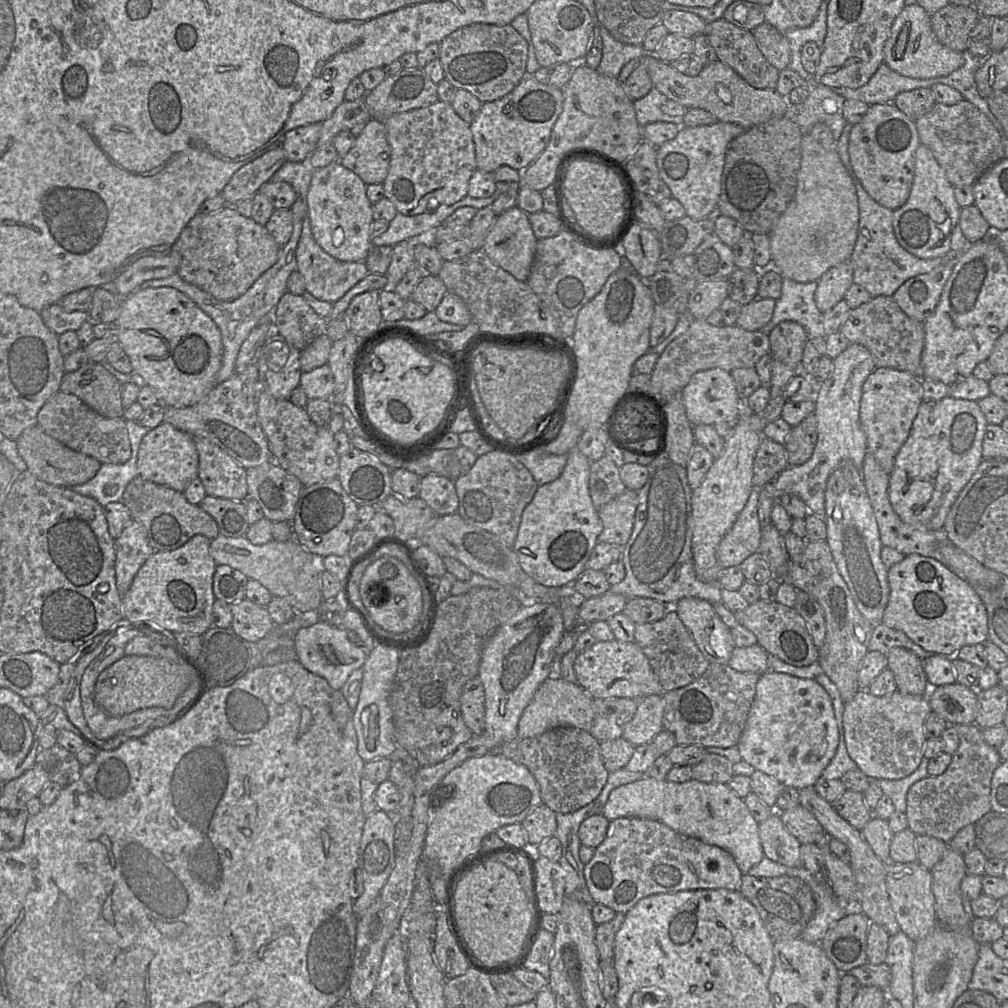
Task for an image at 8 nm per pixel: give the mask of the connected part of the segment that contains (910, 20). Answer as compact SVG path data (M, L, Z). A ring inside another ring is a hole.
M918 4L905 5L893 21L890 35L884 45L884 63L895 72L912 78L946 76L966 62L961 53L941 44L931 27L931 15Z

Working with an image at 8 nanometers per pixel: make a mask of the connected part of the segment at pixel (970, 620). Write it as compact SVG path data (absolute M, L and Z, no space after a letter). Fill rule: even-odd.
M911 553L888 568L887 577L890 594L881 623L902 631L925 651L954 657L962 647L988 640L983 601L968 582L936 559Z

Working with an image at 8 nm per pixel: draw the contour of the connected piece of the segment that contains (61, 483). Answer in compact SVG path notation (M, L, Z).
M38 425L25 429L16 440L20 456L27 465L27 471L41 481L59 487L70 488L93 478L101 463L86 454L73 450L46 434Z

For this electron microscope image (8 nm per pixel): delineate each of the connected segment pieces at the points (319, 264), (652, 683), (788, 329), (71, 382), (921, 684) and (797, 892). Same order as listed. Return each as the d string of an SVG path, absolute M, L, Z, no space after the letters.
M308 215L296 249L297 270L303 277L305 290L320 301L335 303L369 273L364 262L343 262L327 254L314 240Z
M596 641L577 655L574 670L577 683L592 698L642 699L664 693L647 657L634 641Z
M783 321L769 333L772 359L792 367L799 367L805 343L808 341L804 328L794 321Z
M89 362L75 371L66 372L60 383L60 391L77 396L88 407L104 417L121 418L125 411L122 405L121 385L101 363Z
M892 648L887 654L887 667L892 671L897 690L909 695L927 695L930 686L923 668L923 660L912 651Z
M745 873L742 875L739 891L755 906L774 941L800 937L816 909L811 888L795 877L762 877Z

